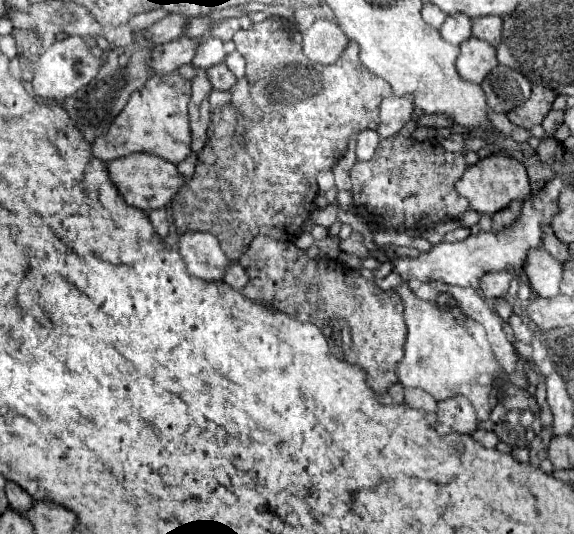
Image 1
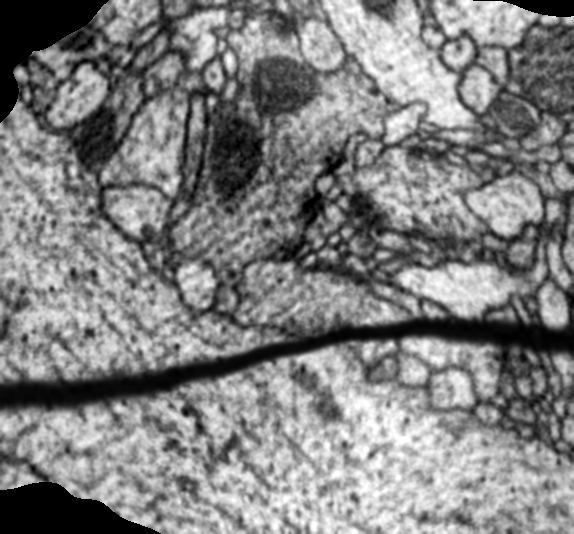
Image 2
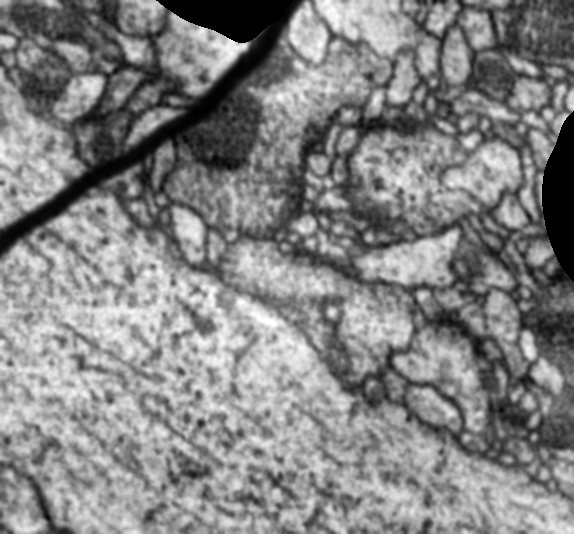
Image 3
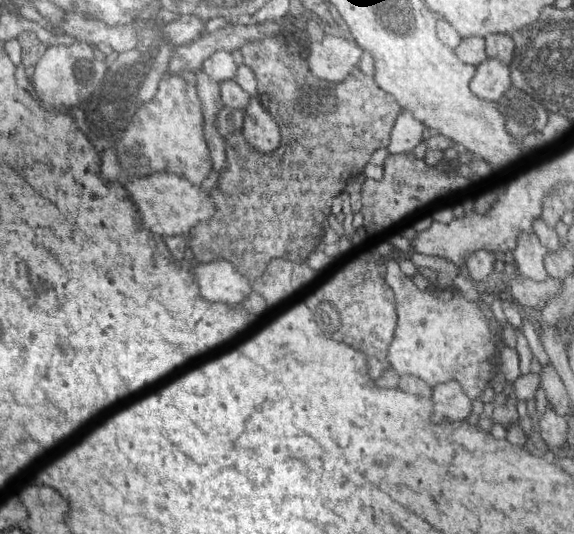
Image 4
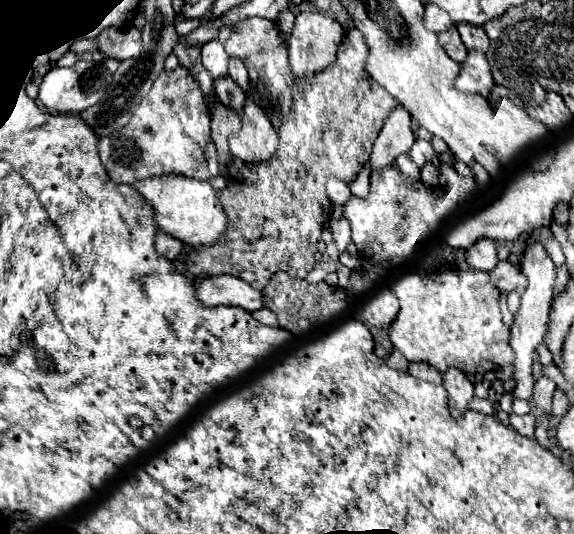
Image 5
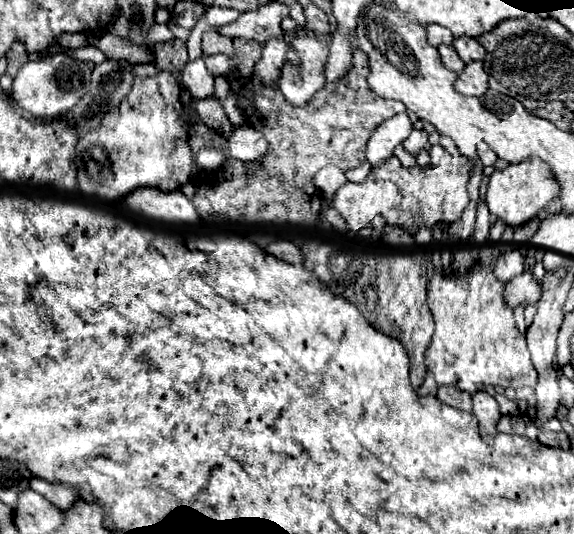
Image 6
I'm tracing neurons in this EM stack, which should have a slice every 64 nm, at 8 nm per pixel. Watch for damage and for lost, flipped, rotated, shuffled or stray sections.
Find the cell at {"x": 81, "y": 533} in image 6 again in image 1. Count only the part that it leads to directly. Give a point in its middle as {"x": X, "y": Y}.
{"x": 53, "y": 525}

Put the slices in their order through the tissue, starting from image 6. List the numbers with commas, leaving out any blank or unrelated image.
6, 5, 4, 1, 2, 3

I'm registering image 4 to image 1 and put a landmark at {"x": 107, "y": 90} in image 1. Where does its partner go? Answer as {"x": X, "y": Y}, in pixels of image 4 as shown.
{"x": 113, "y": 100}

